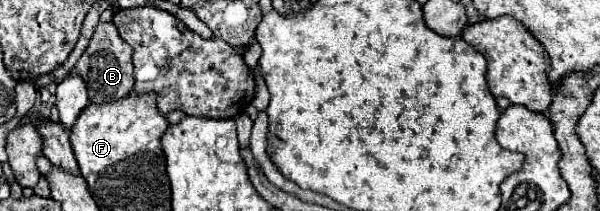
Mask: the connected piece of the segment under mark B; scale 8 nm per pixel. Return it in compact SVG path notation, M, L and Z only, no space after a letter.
M99 22L93 36L91 36L91 42L87 46L87 50L83 52L83 56L77 60L75 68L73 68L73 74L79 74L85 84L87 84L87 90L89 90L89 100L91 102L115 102L115 100L121 100L125 96L129 96L133 92L133 48L121 40L117 28L113 28L113 24L103 24Z

